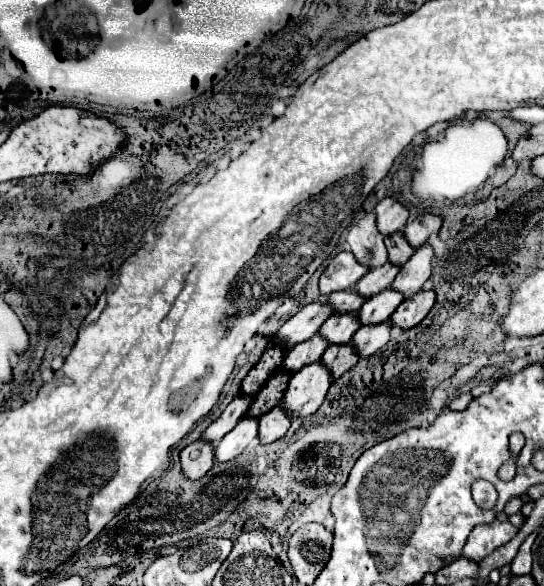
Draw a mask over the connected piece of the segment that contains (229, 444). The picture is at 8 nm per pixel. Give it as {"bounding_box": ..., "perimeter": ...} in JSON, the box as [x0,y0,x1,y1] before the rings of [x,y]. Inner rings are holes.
{"bounding_box":[215,417,259,463],"perimeter":[[[243,417],[237,423],[237,427],[219,441],[219,445],[215,449],[215,459],[221,463],[235,459],[258,438],[258,427],[259,419],[257,417]]]}

